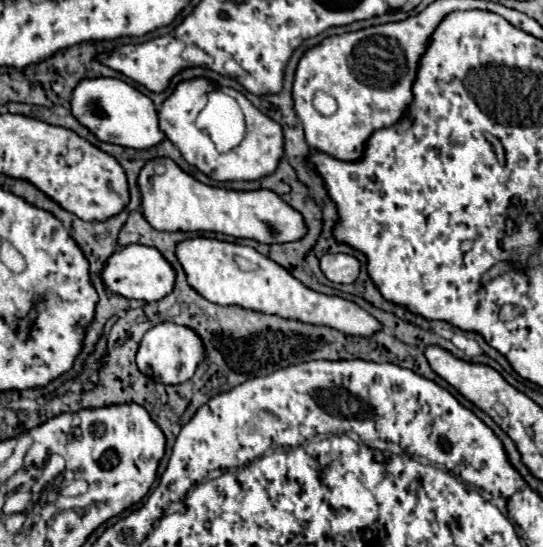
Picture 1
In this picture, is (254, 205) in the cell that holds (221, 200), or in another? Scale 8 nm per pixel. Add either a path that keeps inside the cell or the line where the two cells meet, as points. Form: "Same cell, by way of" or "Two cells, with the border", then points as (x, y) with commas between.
Same cell, by way of (238, 204)

